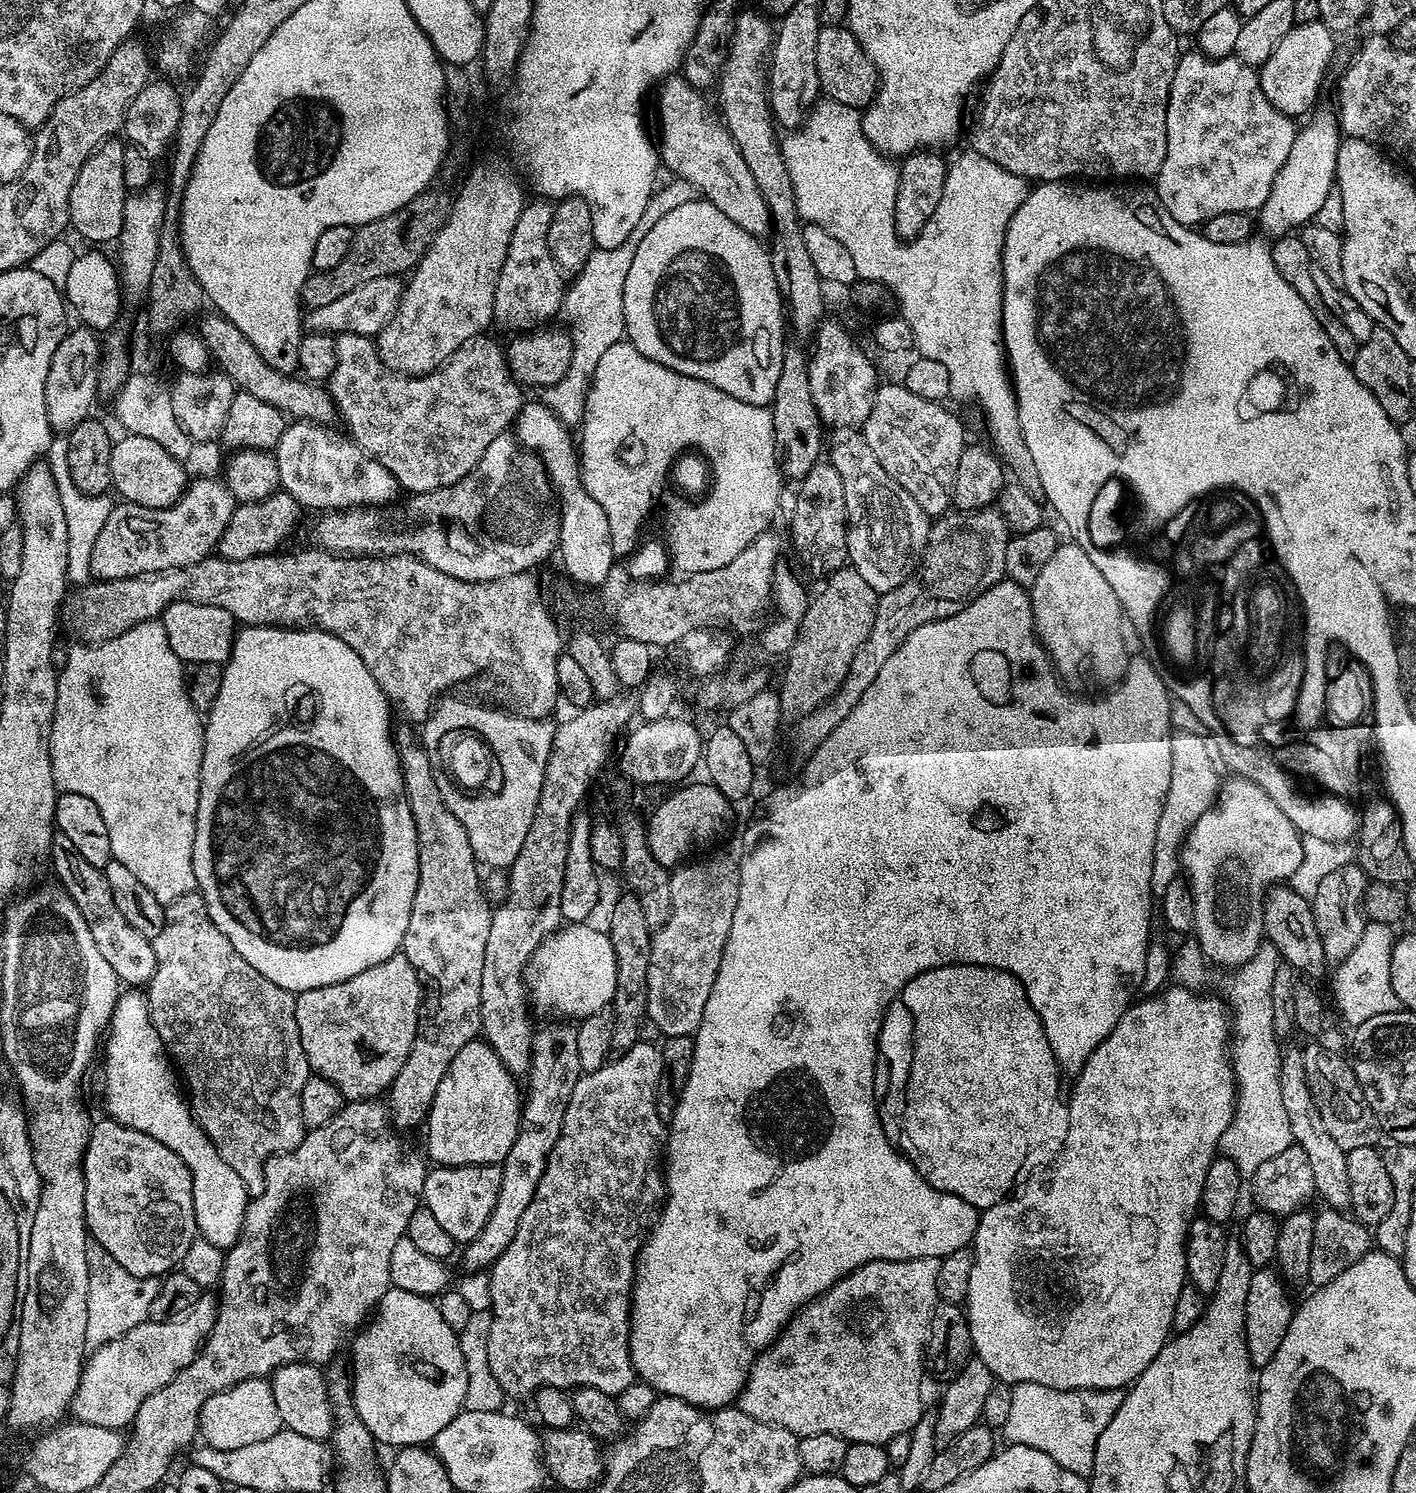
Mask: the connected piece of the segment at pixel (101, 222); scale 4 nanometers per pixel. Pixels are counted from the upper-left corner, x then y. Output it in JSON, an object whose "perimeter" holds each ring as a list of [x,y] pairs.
{"perimeter":[[[113,138],[102,142],[82,162],[82,170],[78,170],[78,178],[74,182],[74,190],[70,190],[70,206],[68,218],[71,227],[76,227],[76,232],[84,240],[89,240],[89,245],[104,246],[119,241],[122,222],[124,221],[124,201],[126,189],[124,186],[124,149],[125,141]]]}

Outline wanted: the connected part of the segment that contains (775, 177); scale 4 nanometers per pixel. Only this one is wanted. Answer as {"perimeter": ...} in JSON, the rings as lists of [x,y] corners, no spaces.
{"perimeter":[[[744,10],[736,16],[732,42],[728,45],[728,59],[724,62],[724,70],[720,73],[718,81],[718,112],[724,127],[734,138],[746,166],[750,166],[750,174],[754,174],[754,182],[758,182],[758,190],[762,190],[762,198],[772,215],[770,255],[774,266],[774,278],[780,287],[780,295],[786,301],[786,312],[790,317],[791,327],[793,324],[798,335],[808,338],[815,333],[816,327],[826,316],[825,285],[818,270],[814,270],[814,262],[810,262],[806,242],[802,242],[802,221],[796,209],[794,188],[786,170],[782,144],[778,136],[776,140],[778,128],[774,123],[766,75],[766,61],[774,43],[774,24],[763,11],[755,11]]]}

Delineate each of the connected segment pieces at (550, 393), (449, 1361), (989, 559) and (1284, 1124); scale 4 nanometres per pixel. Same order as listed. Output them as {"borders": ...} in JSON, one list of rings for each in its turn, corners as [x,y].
{"borders":[[[[628,241],[622,246],[613,248],[597,247],[590,254],[586,266],[567,285],[564,300],[560,304],[559,315],[569,324],[572,338],[572,357],[566,374],[558,382],[554,382],[548,388],[541,388],[538,392],[538,400],[553,412],[567,426],[580,426],[584,423],[584,411],[586,410],[586,398],[594,378],[594,370],[598,370],[598,361],[610,346],[621,343],[625,339],[624,331],[624,287],[626,286],[626,274],[630,274],[630,262],[634,262],[635,241]]],[[[389,1288],[376,1305],[370,1323],[351,1344],[352,1405],[377,1445],[389,1444],[392,1450],[431,1445],[436,1435],[446,1430],[446,1426],[450,1426],[450,1422],[454,1422],[456,1415],[462,1411],[463,1399],[466,1398],[466,1365],[459,1349],[458,1333],[446,1326],[442,1314],[438,1314],[435,1299],[410,1294],[410,1290]]],[[[995,507],[980,508],[977,512],[956,512],[951,515],[942,517],[937,524],[935,521],[929,527],[928,544],[924,547],[920,562],[916,565],[916,571],[906,578],[902,586],[880,596],[874,626],[870,630],[870,638],[860,647],[858,654],[854,654],[854,662],[850,662],[850,670],[846,674],[844,685],[822,707],[815,708],[810,714],[801,716],[795,721],[796,737],[793,738],[792,744],[796,747],[800,758],[811,756],[817,746],[836,729],[838,722],[842,722],[842,718],[846,718],[846,714],[850,714],[850,710],[858,706],[858,698],[866,694],[866,689],[870,687],[870,682],[874,682],[878,670],[882,670],[886,658],[890,658],[890,654],[894,654],[894,650],[898,650],[898,646],[902,646],[902,642],[906,642],[906,638],[914,634],[918,626],[926,626],[935,620],[958,614],[958,610],[970,606],[974,598],[978,598],[983,592],[990,590],[995,584],[1005,579],[1006,546],[1010,533],[999,510]]],[[[1246,1068],[1244,1072],[1236,1072],[1236,1090],[1236,1112],[1232,1124],[1222,1134],[1218,1152],[1236,1163],[1241,1177],[1251,1178],[1262,1162],[1278,1158],[1282,1150],[1294,1144],[1290,1118],[1282,1103],[1280,1068]]]]}

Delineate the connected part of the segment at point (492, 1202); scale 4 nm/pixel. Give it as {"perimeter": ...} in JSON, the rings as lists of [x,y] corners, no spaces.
{"perimeter":[[[471,1164],[461,1168],[436,1166],[425,1175],[423,1207],[434,1214],[434,1219],[444,1227],[446,1234],[450,1234],[450,1238],[456,1240],[457,1245],[468,1244],[482,1234],[482,1226],[486,1226],[498,1202],[498,1190],[502,1186],[500,1169],[499,1164]]]}

